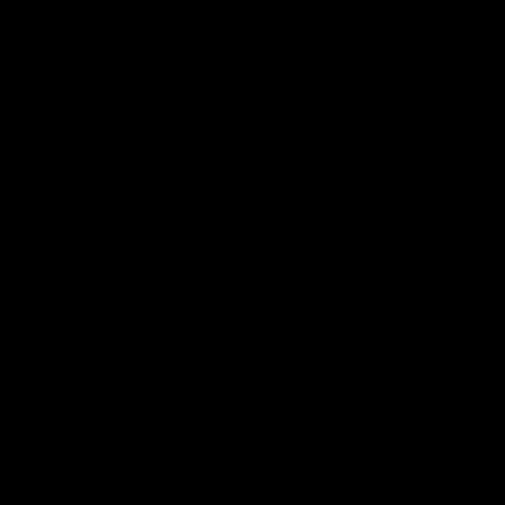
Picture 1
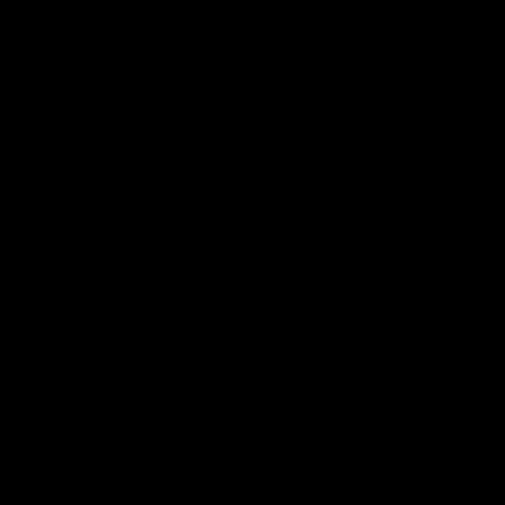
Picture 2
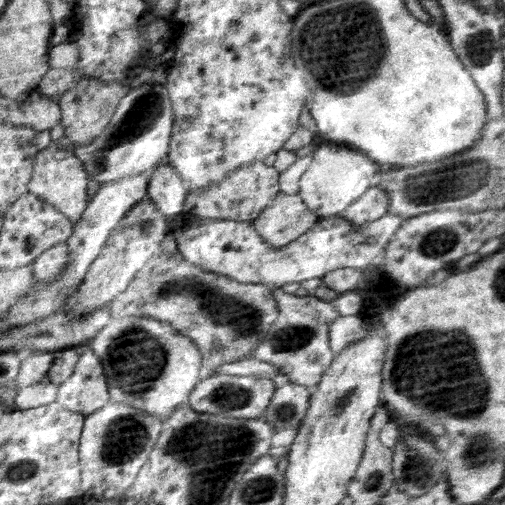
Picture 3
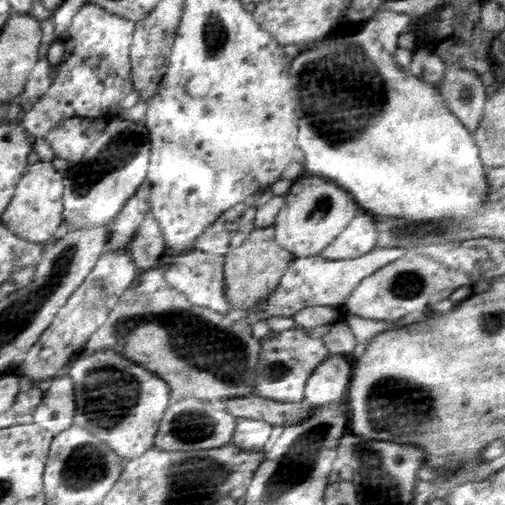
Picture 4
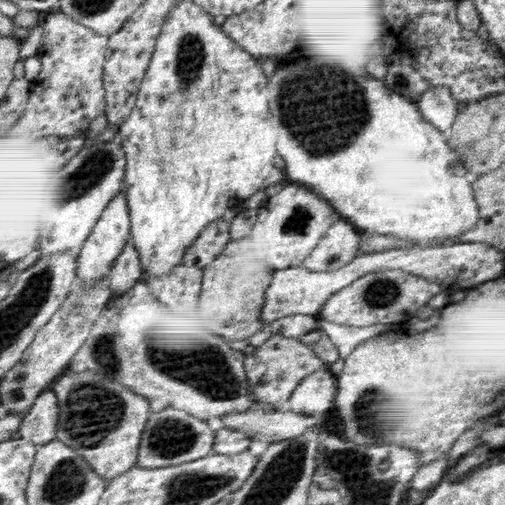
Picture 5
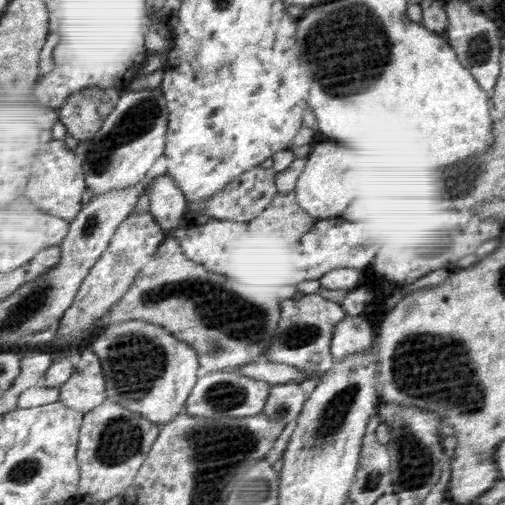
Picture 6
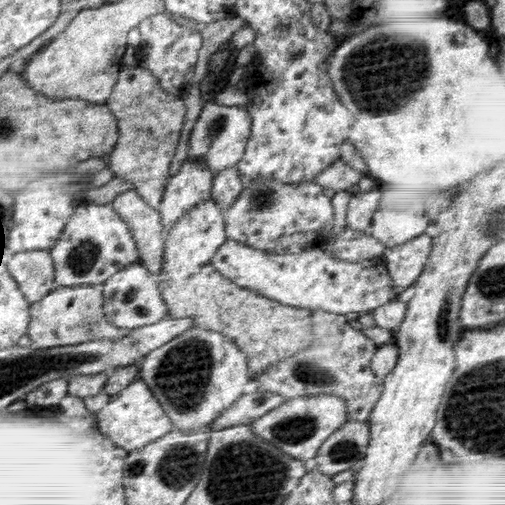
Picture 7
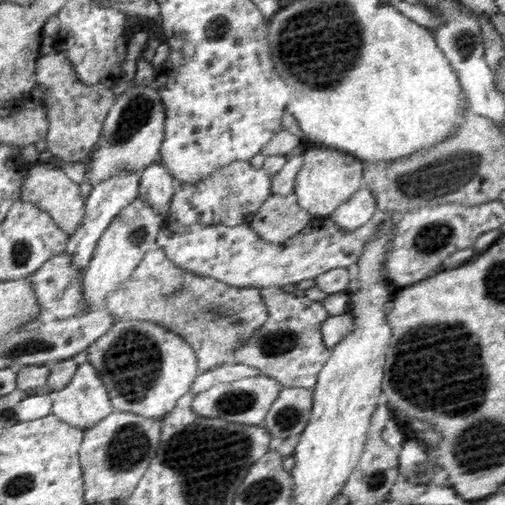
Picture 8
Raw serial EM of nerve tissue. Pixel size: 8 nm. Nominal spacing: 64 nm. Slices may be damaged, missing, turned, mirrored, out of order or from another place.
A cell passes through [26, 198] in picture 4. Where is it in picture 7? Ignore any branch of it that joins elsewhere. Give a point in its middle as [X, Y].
[145, 222]

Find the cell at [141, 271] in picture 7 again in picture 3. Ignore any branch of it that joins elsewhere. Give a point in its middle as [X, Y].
[49, 269]

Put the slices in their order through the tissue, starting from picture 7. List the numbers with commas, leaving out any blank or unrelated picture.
7, 8, 3, 6, 4, 5

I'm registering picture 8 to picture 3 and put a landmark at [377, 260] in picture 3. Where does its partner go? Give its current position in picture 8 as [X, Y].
[369, 259]

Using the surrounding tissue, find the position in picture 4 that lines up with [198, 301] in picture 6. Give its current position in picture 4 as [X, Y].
[175, 331]

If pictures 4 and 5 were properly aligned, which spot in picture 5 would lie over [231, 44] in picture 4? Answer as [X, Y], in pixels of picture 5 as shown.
[207, 56]

